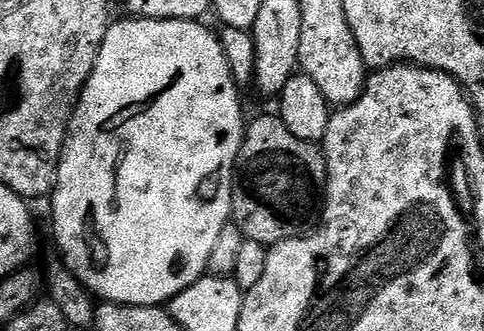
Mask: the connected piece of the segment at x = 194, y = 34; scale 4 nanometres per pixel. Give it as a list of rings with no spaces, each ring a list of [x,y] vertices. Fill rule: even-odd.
[[[124,18],[125,19],[119,20],[118,23],[117,20],[110,22],[109,28],[107,29],[107,37],[103,37],[103,45],[99,49],[99,57],[95,61],[95,69],[91,73],[89,80],[85,82],[85,87],[77,99],[77,107],[73,110],[73,116],[69,122],[69,131],[65,135],[63,153],[61,154],[59,169],[57,170],[57,183],[53,186],[51,192],[51,200],[53,199],[53,235],[57,238],[57,247],[61,250],[59,255],[60,258],[64,260],[66,269],[82,283],[91,296],[107,303],[122,303],[128,307],[160,307],[168,304],[169,300],[174,299],[179,293],[183,293],[183,289],[190,287],[192,283],[201,278],[201,276],[206,274],[209,270],[211,249],[215,249],[215,241],[219,241],[219,233],[223,233],[223,229],[230,223],[233,214],[234,167],[237,162],[237,154],[241,148],[241,140],[245,138],[247,119],[241,116],[242,92],[239,90],[235,80],[231,77],[231,69],[227,65],[227,57],[223,53],[223,45],[221,44],[216,30],[208,31],[208,29],[204,27],[206,25],[204,22],[195,19],[167,21],[166,19]]]

